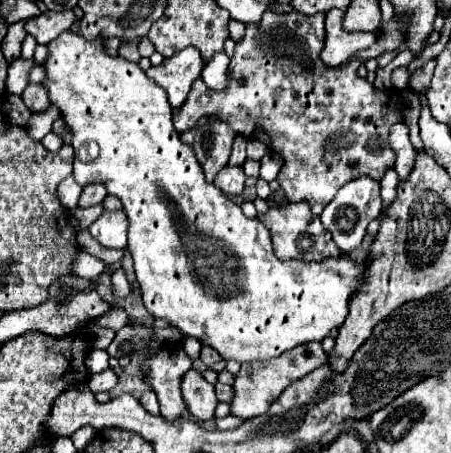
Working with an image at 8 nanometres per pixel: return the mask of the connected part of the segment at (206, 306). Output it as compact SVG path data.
M66 31L64 35L58 35L52 43L48 43L48 57L42 61L42 67L46 71L46 79L42 85L48 91L48 99L52 105L60 109L60 117L66 121L70 133L72 133L72 147L74 147L74 177L76 181L84 187L86 183L102 183L106 185L110 195L116 195L126 211L128 217L128 249L134 259L134 269L136 269L136 281L140 283L142 289L142 299L144 307L158 319L166 319L170 325L180 329L188 337L196 337L202 345L210 345L216 349L222 359L236 359L240 363L244 361L268 361L274 357L280 357L284 351L290 351L292 347L310 343L310 341L322 341L324 337L330 335L334 327L340 327L348 315L348 303L352 295L356 293L358 283L362 283L364 273L366 273L366 261L356 263L350 255L342 253L336 259L324 259L320 263L304 263L304 261L280 261L274 255L272 247L272 235L268 227L260 219L248 219L240 205L236 205L226 193L216 189L214 183L208 183L204 179L204 171L192 151L182 139L178 139L178 131L174 129L172 123L172 107L168 105L166 91L158 87L152 79L146 77L146 73L138 67L137 63L126 61L126 59L112 59L110 55L104 53L102 49L102 39L86 41L82 35Z

